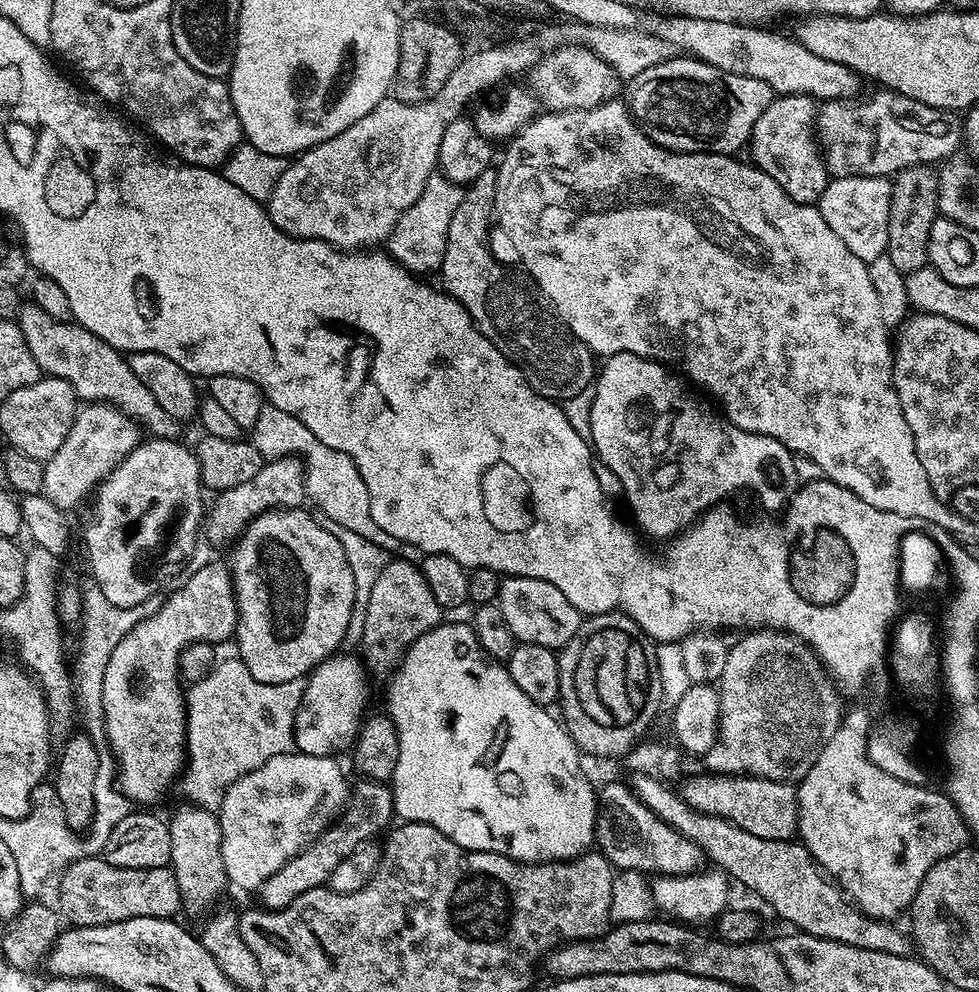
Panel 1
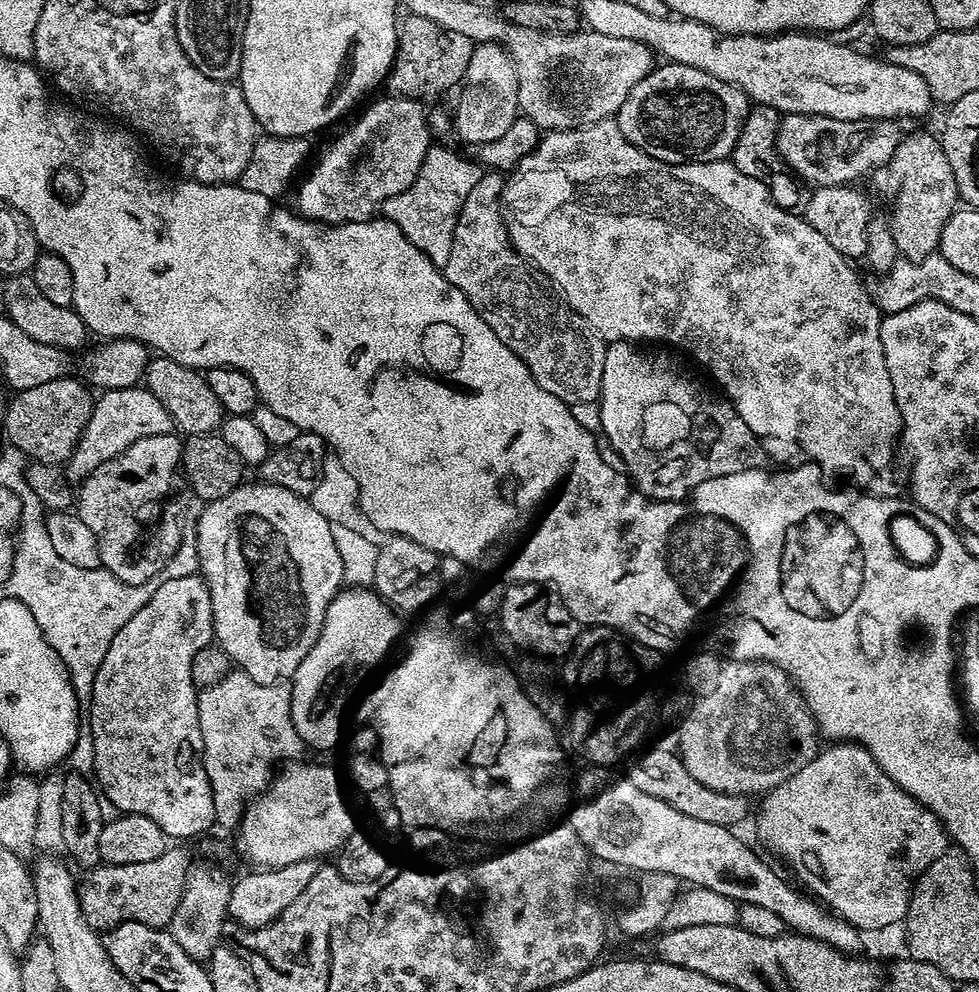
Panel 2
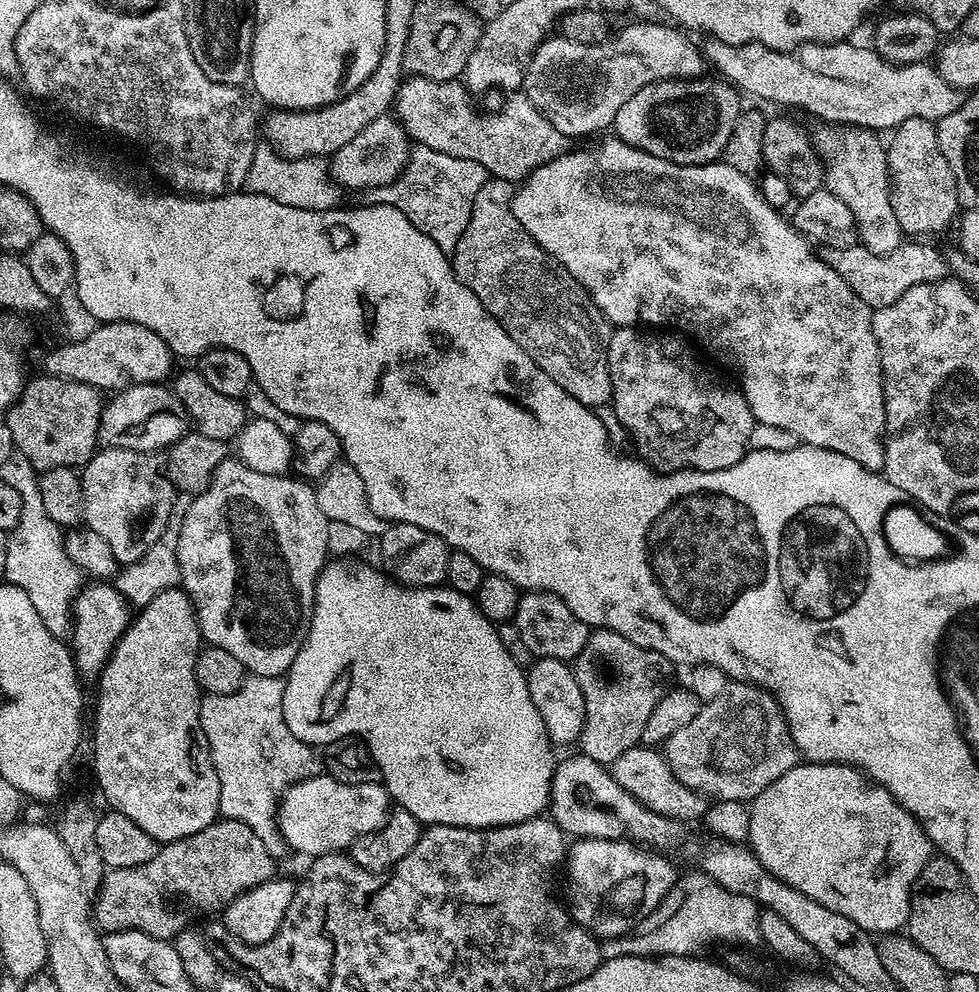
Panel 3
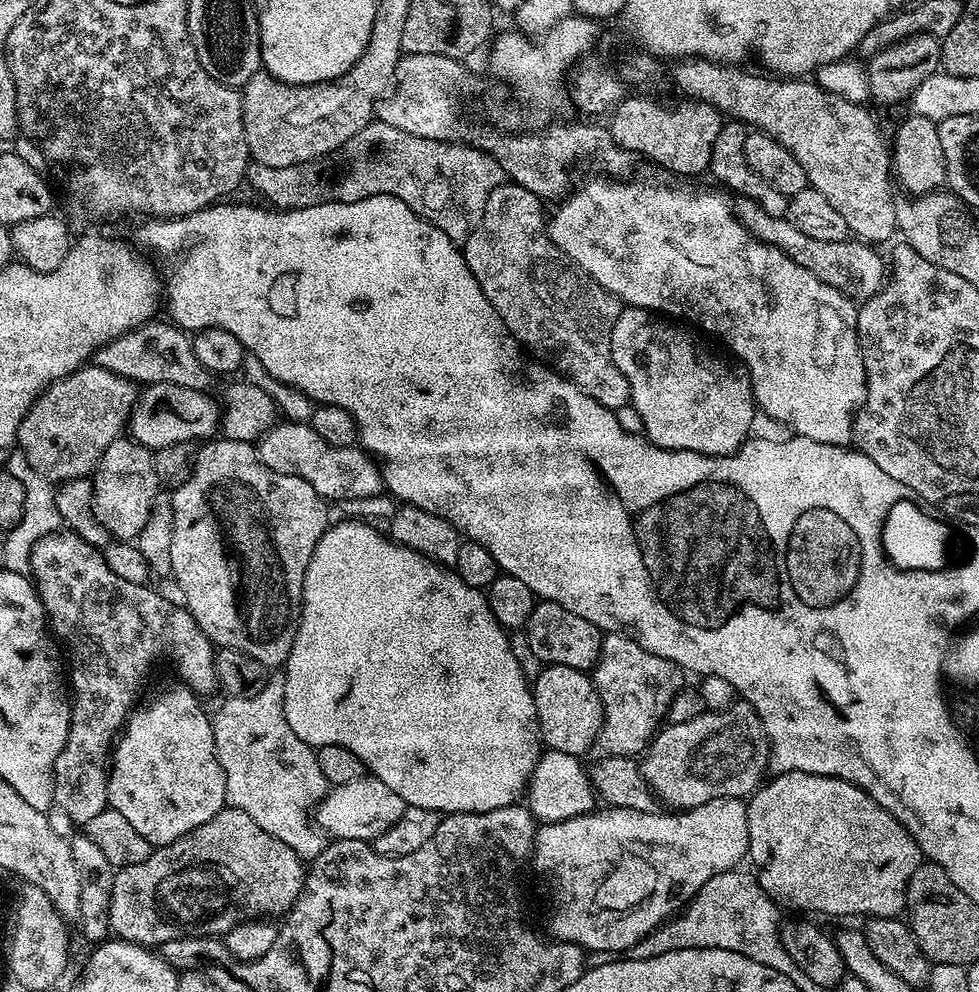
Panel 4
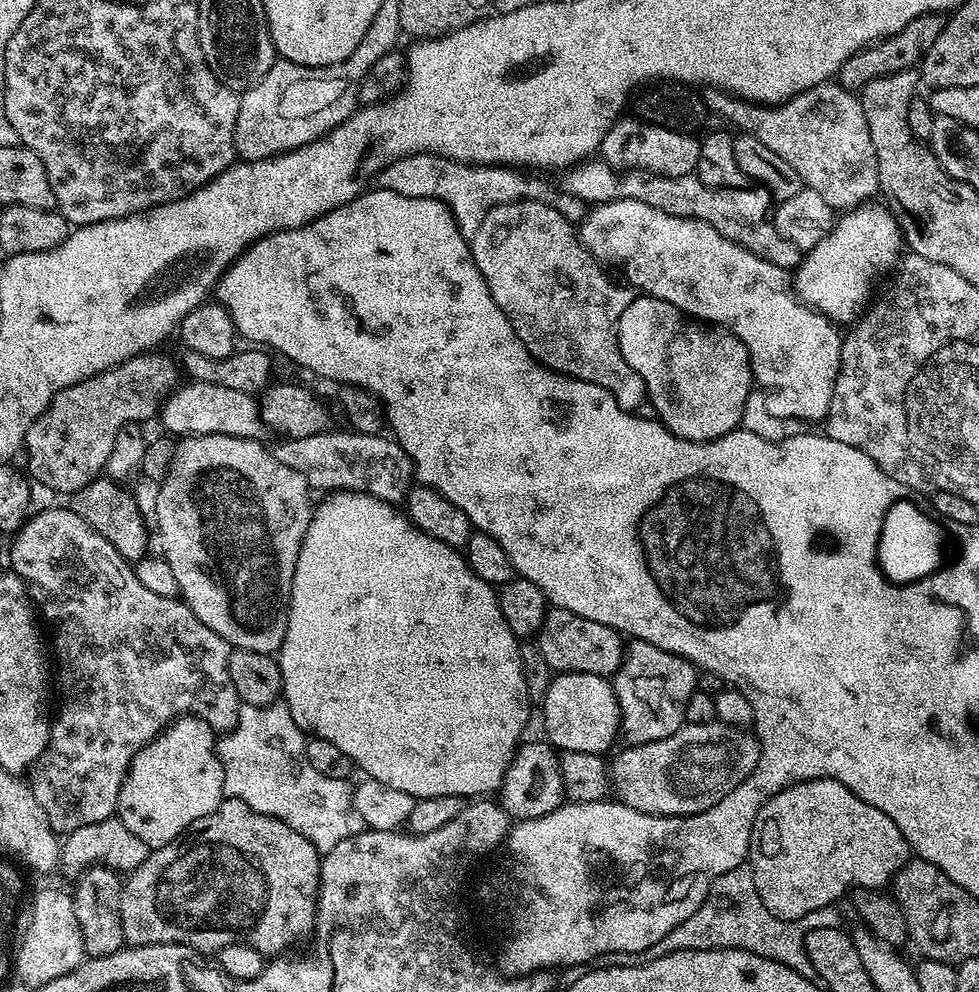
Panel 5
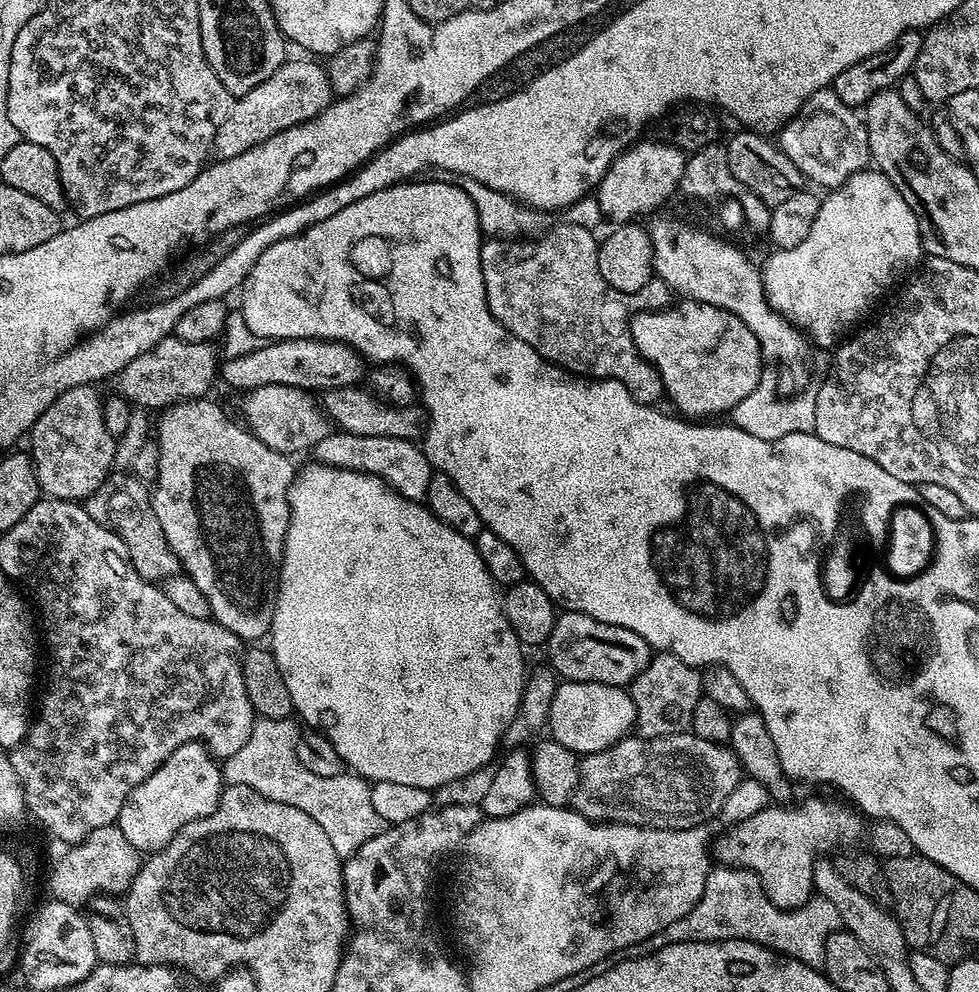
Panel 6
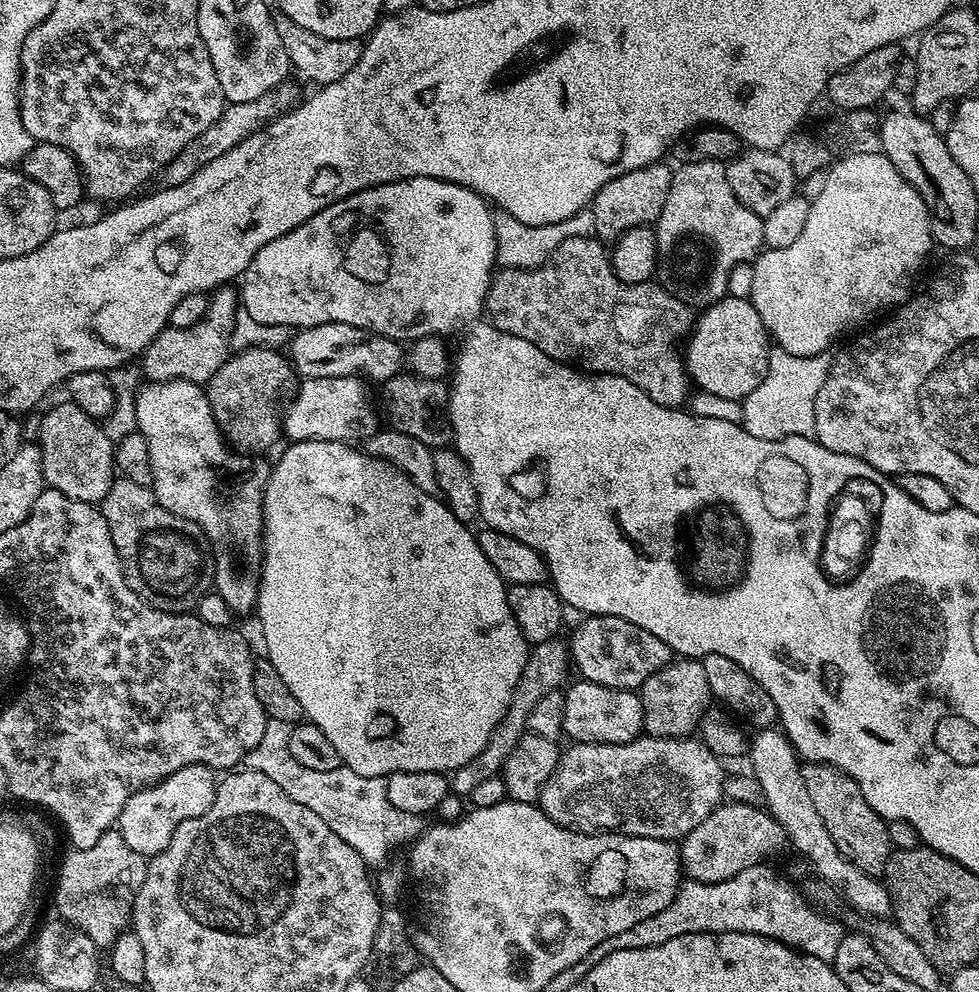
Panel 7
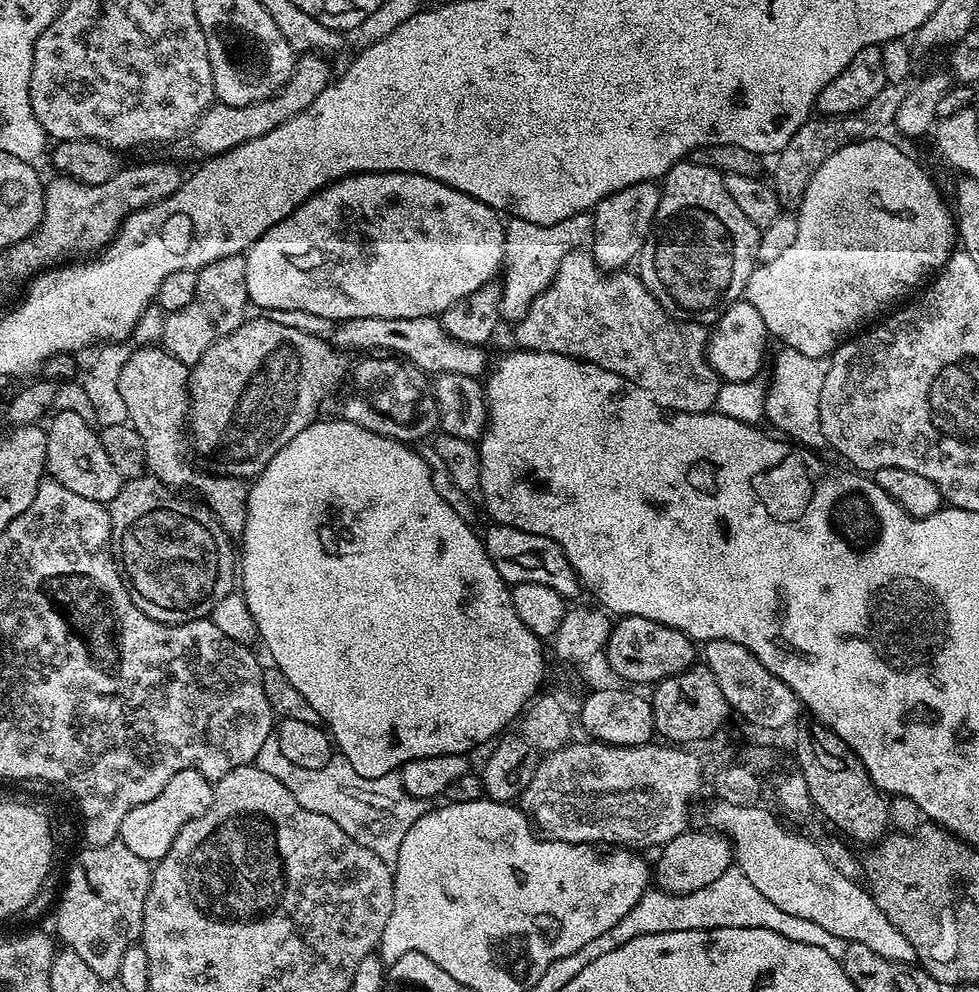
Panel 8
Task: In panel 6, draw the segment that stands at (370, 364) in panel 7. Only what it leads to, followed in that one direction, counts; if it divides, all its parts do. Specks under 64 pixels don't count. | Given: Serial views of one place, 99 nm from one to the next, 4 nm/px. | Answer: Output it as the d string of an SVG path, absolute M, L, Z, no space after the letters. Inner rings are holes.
M273 340L242 357L225 359L219 365L218 376L232 388L251 390L267 384L294 386L305 390L351 388L366 376L366 361L359 352L338 340Z

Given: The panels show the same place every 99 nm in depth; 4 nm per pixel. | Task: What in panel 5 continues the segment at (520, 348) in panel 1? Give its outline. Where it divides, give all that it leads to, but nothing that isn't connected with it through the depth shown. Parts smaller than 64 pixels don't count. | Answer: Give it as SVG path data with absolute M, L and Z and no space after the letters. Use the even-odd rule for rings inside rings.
M510 200L491 208L486 218L475 225L470 243L472 257L478 270L482 270L488 293L494 302L498 302L518 338L535 360L539 360L545 368L553 368L576 380L610 390L610 394L614 394L614 402L618 402L622 410L636 412L643 409L640 407L645 407L646 386L626 358L622 358L616 337L616 323L622 310L626 310L632 301L633 293L627 287L624 289L612 284L611 278L600 269L603 267L584 249L573 221L543 200Z

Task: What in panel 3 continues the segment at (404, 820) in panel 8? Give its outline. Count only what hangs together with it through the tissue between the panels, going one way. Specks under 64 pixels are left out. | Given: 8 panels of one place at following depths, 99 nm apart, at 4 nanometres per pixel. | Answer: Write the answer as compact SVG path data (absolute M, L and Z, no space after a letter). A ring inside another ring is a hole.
M249 675L244 681L244 685L238 690L234 690L234 694L226 694L225 696L205 695L200 702L200 725L206 734L206 742L210 750L210 758L214 762L214 770L218 770L218 782L220 783L220 816L225 820L237 820L246 826L250 826L250 830L254 830L254 834L258 834L258 838L262 838L262 842L266 846L266 850L273 854L279 854L285 851L286 845L283 836L280 835L278 827L278 809L280 807L280 797L283 796L286 789L291 784L297 784L300 780L308 780L310 777L317 775L318 772L318 756L314 753L313 745L302 742L298 738L294 738L294 734L290 734L290 730L284 721L284 711L282 710L282 698L284 697L284 680L279 676L254 676Z

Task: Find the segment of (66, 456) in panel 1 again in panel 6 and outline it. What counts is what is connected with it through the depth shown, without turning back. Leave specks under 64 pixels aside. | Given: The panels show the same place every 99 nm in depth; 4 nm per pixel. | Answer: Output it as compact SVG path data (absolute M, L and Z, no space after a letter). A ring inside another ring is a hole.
M267 384L243 393L244 401L240 404L243 423L249 432L253 432L259 440L266 442L270 450L278 450L289 454L304 452L322 442L330 431L330 421L323 411L312 401L311 391L294 386L278 386Z

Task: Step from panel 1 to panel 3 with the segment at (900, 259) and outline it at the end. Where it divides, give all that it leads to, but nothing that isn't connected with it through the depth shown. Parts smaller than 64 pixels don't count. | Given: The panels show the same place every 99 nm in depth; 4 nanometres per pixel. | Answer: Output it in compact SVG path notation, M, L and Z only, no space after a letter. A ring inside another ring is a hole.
M908 118L895 125L893 132L886 146L889 202L905 235L928 238L928 235L942 231L952 218L954 220L957 217L960 203L954 174L938 143L933 121Z

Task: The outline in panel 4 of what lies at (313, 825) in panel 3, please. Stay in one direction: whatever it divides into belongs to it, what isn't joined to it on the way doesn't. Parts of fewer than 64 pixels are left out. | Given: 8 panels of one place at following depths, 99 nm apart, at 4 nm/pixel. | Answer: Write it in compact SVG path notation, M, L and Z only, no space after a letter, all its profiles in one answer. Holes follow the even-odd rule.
M365 774L354 782L335 785L314 809L314 824L325 837L338 840L366 840L373 842L386 834L401 818L406 805L386 782Z

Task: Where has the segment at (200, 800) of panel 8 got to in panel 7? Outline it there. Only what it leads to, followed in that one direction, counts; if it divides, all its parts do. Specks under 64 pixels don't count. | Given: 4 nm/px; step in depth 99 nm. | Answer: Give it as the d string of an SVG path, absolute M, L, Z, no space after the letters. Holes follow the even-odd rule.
M201 764L182 766L182 770L174 770L165 780L144 788L122 806L122 814L118 821L118 830L126 843L145 858L157 856L166 846L170 846L170 838L174 838L174 830L182 826L190 818L198 818L210 810L210 802L214 802L218 776L213 769Z

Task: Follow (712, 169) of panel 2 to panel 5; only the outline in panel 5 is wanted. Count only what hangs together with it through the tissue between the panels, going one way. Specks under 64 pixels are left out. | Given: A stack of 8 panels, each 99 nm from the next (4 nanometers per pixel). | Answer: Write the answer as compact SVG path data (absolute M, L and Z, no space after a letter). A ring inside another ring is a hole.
M615 200L609 204L595 205L579 221L578 235L584 249L596 261L609 260L617 264L629 280L627 283L637 293L670 302L686 316L733 332L748 348L753 381L772 392L763 397L765 408L771 415L805 422L820 422L827 417L834 382L840 373L842 332L831 320L797 296L793 281L785 269L758 258L758 254L750 254L750 250L730 242L730 238L718 234L718 230L706 222L678 218L674 214L654 210L654 206L646 206L646 202Z

